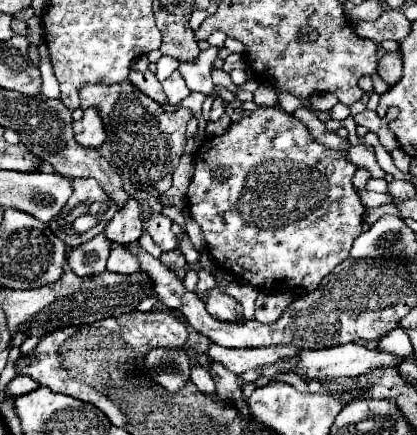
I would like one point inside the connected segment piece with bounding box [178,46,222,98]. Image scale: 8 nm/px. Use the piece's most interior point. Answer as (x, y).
(196, 73)

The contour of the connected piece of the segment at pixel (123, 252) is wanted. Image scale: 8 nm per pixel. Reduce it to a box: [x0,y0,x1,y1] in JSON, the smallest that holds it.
[108,246,140,274]

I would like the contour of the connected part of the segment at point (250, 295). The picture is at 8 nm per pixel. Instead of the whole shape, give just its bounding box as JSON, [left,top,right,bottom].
[219,281,260,320]

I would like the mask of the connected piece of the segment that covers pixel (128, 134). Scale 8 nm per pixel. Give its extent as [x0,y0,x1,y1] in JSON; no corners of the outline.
[78,80,192,194]

